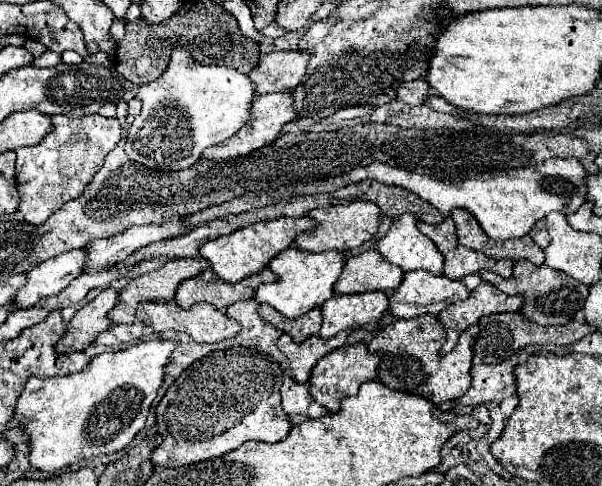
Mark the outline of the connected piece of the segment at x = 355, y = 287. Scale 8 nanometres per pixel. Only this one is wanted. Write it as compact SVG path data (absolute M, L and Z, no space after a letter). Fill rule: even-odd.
M366 251L346 261L334 291L336 295L350 295L362 291L398 289L402 277L404 271L380 257L378 251Z

